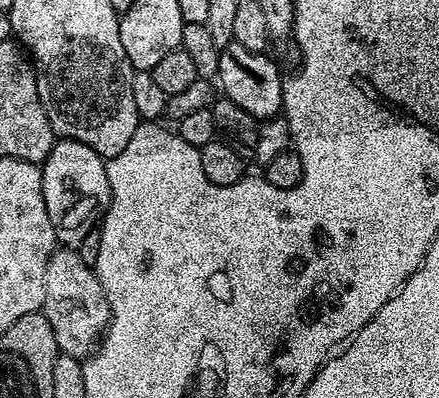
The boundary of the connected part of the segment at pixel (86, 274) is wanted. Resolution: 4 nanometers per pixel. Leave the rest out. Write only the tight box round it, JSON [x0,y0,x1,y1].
[42,246,112,361]

